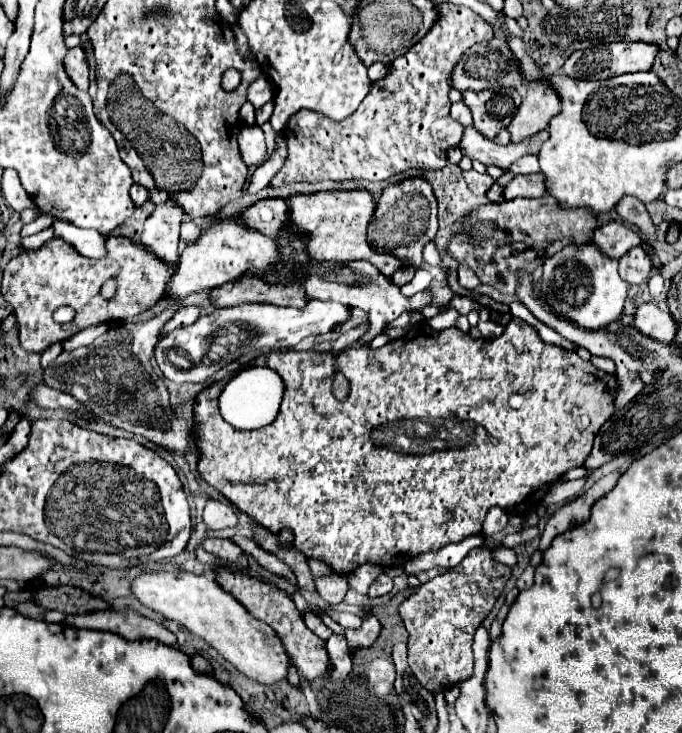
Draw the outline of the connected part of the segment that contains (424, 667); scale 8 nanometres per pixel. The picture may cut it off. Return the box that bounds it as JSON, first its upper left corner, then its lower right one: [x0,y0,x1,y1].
[407,548,511,694]

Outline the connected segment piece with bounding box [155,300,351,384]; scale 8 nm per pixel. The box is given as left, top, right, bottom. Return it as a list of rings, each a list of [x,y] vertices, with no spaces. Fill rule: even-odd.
[[[307,300],[305,308],[275,306],[275,304],[239,304],[233,308],[215,308],[211,314],[203,314],[195,324],[177,328],[165,334],[155,346],[155,362],[165,378],[183,382],[205,382],[219,368],[237,360],[249,350],[289,350],[307,336],[317,336],[333,330],[337,324],[345,324],[351,318],[351,310],[337,302]],[[215,314],[223,314],[219,322]]]

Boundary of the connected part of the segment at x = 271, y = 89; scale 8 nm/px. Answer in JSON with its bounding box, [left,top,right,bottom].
[247,76,277,108]

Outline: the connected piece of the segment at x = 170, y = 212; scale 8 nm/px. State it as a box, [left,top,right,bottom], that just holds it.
[139,202,183,266]

